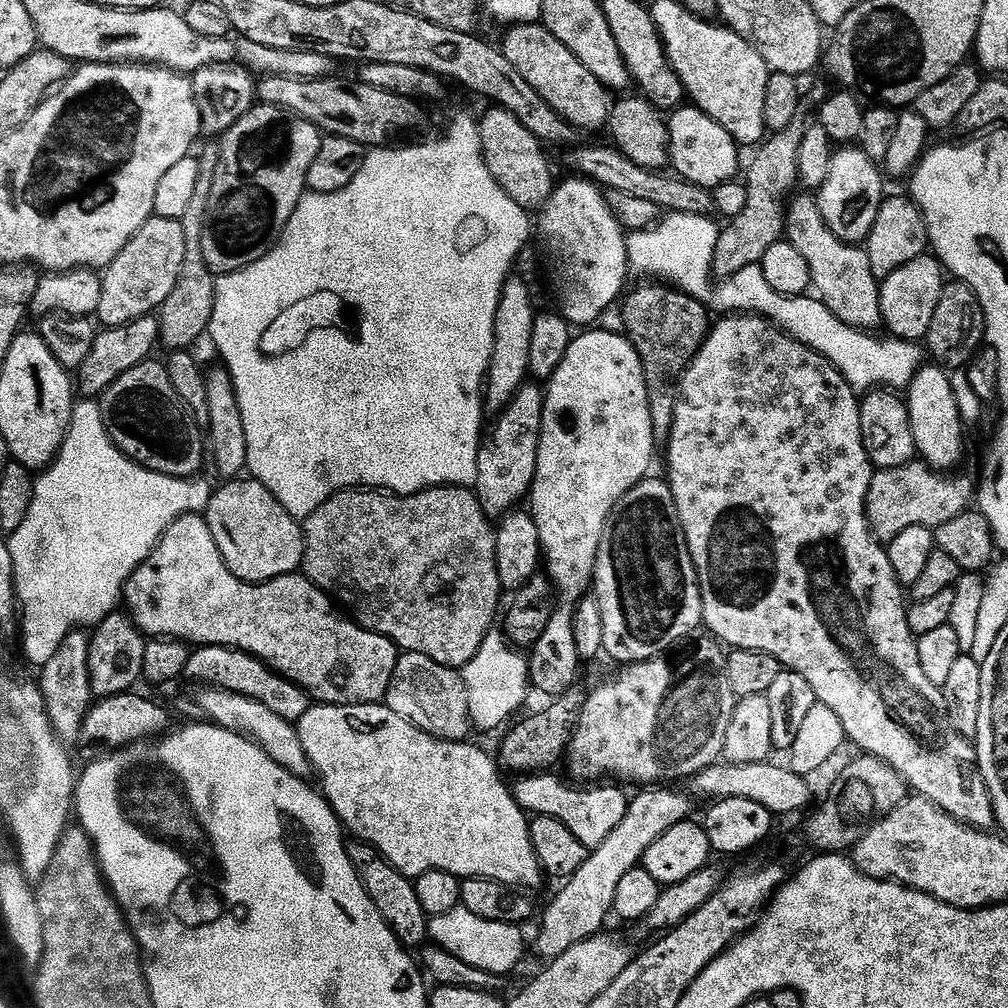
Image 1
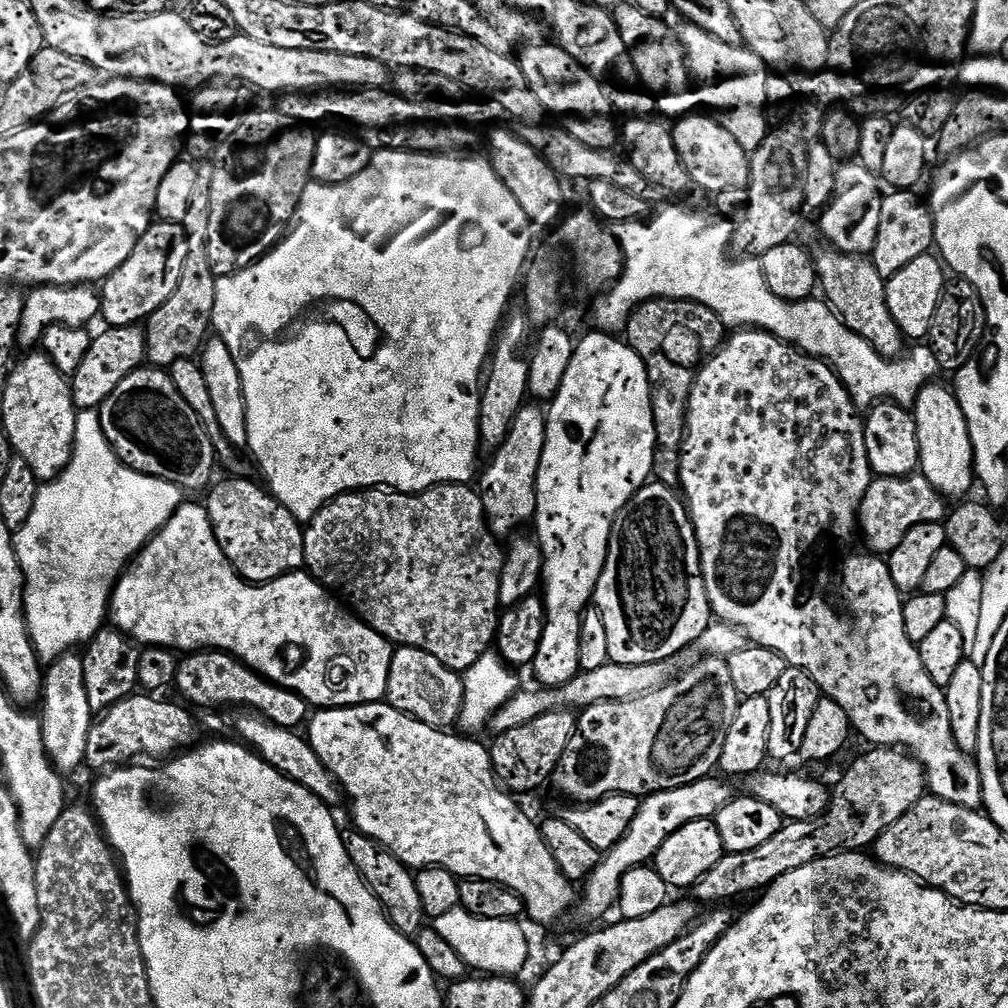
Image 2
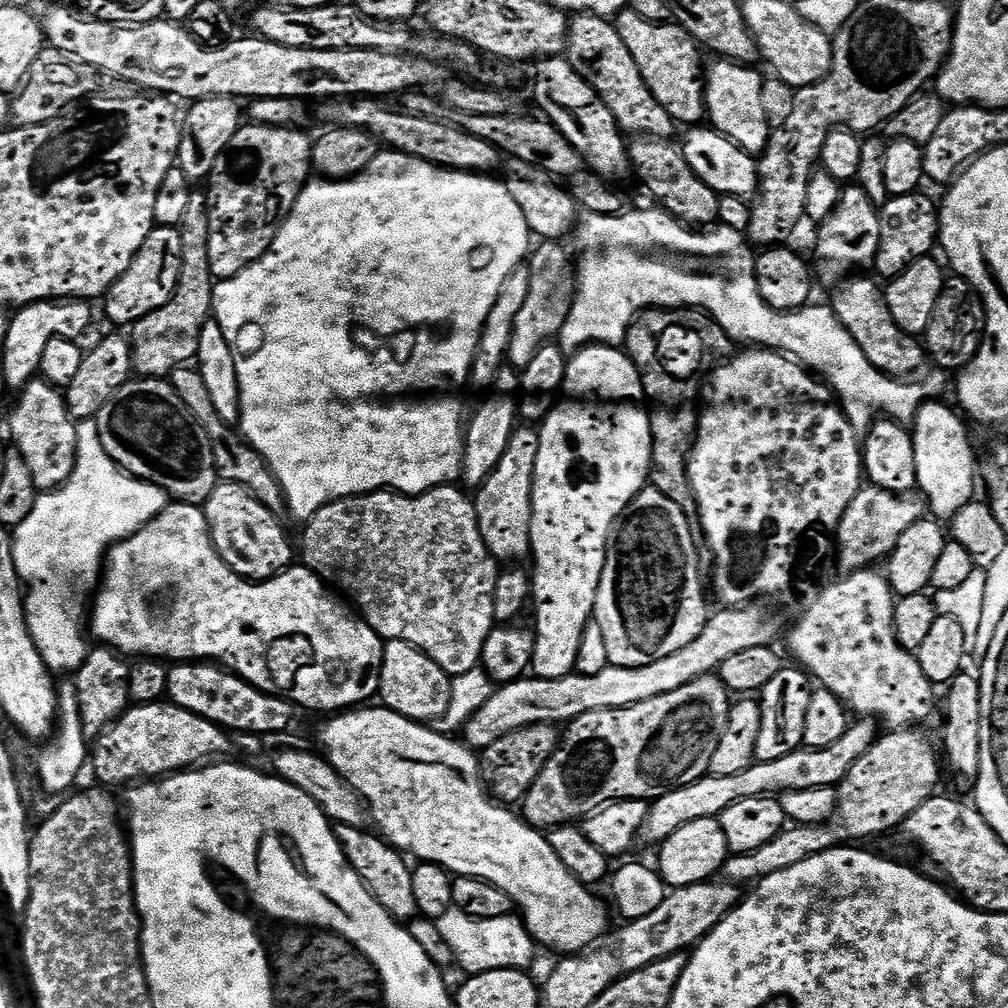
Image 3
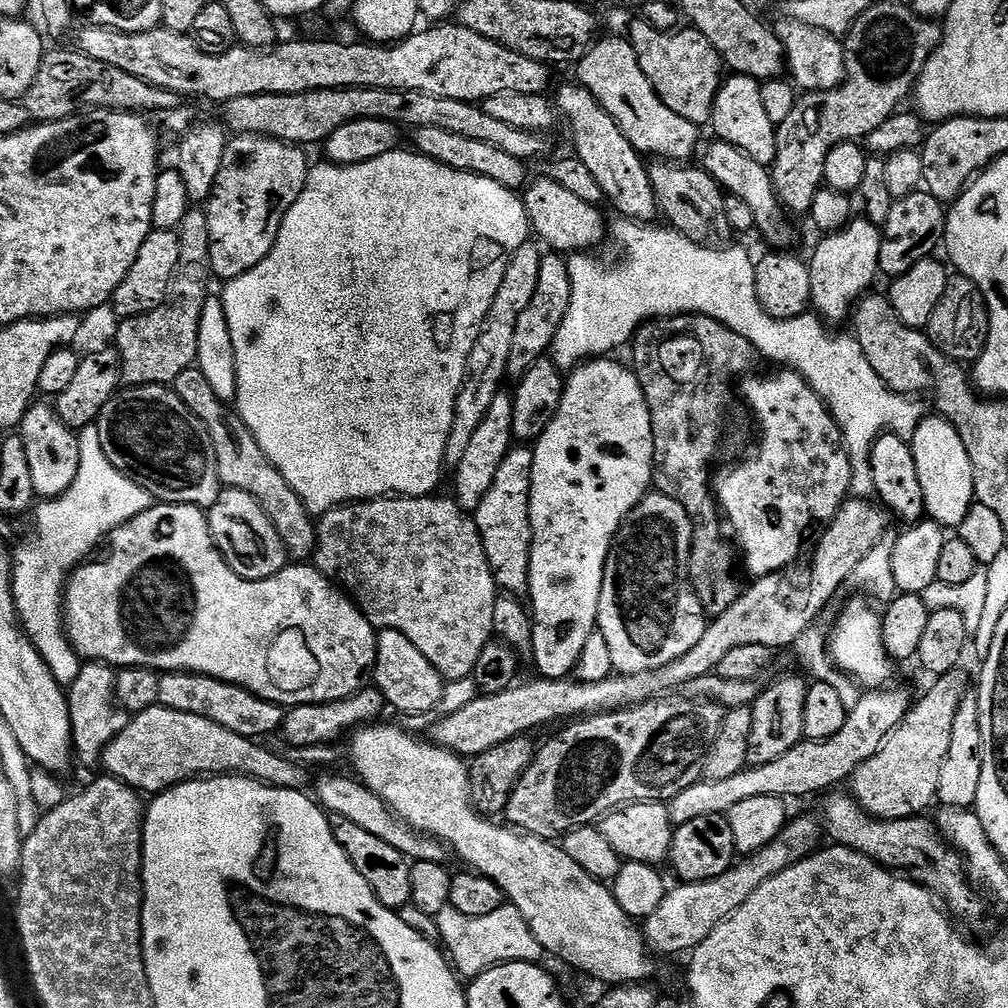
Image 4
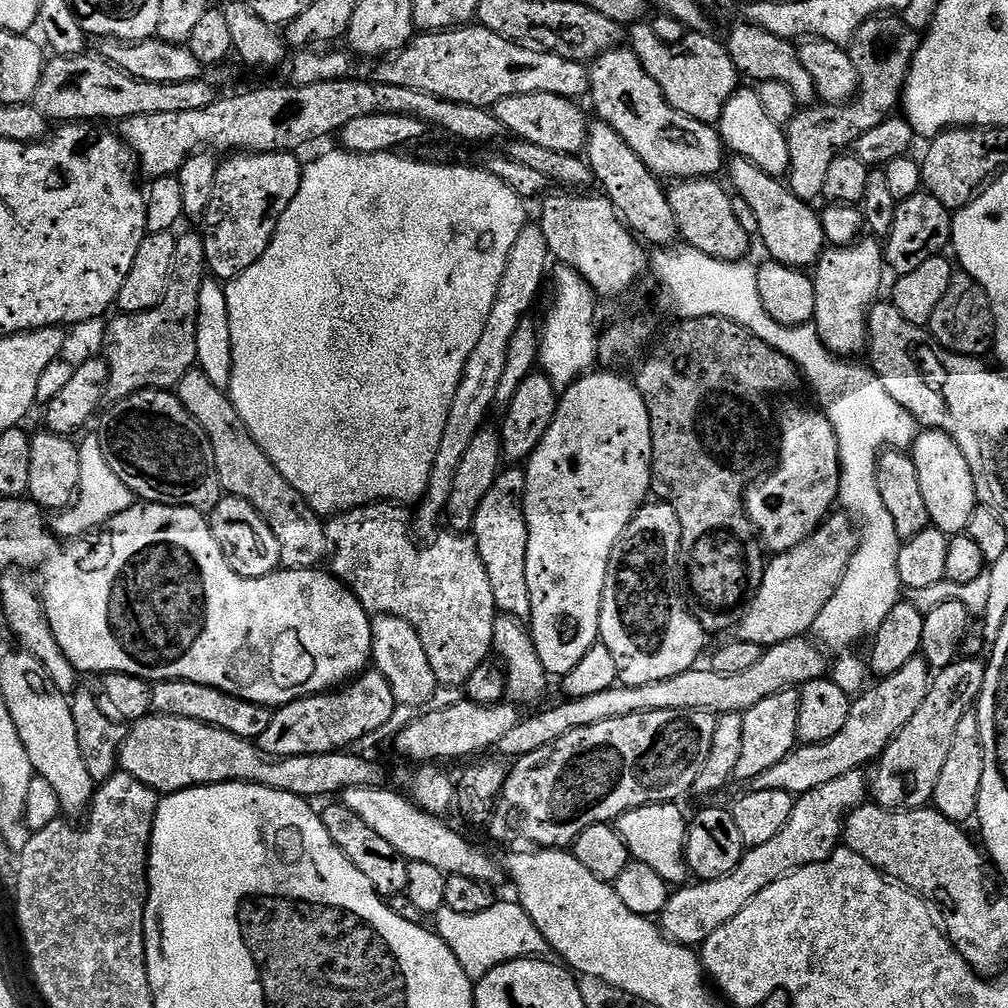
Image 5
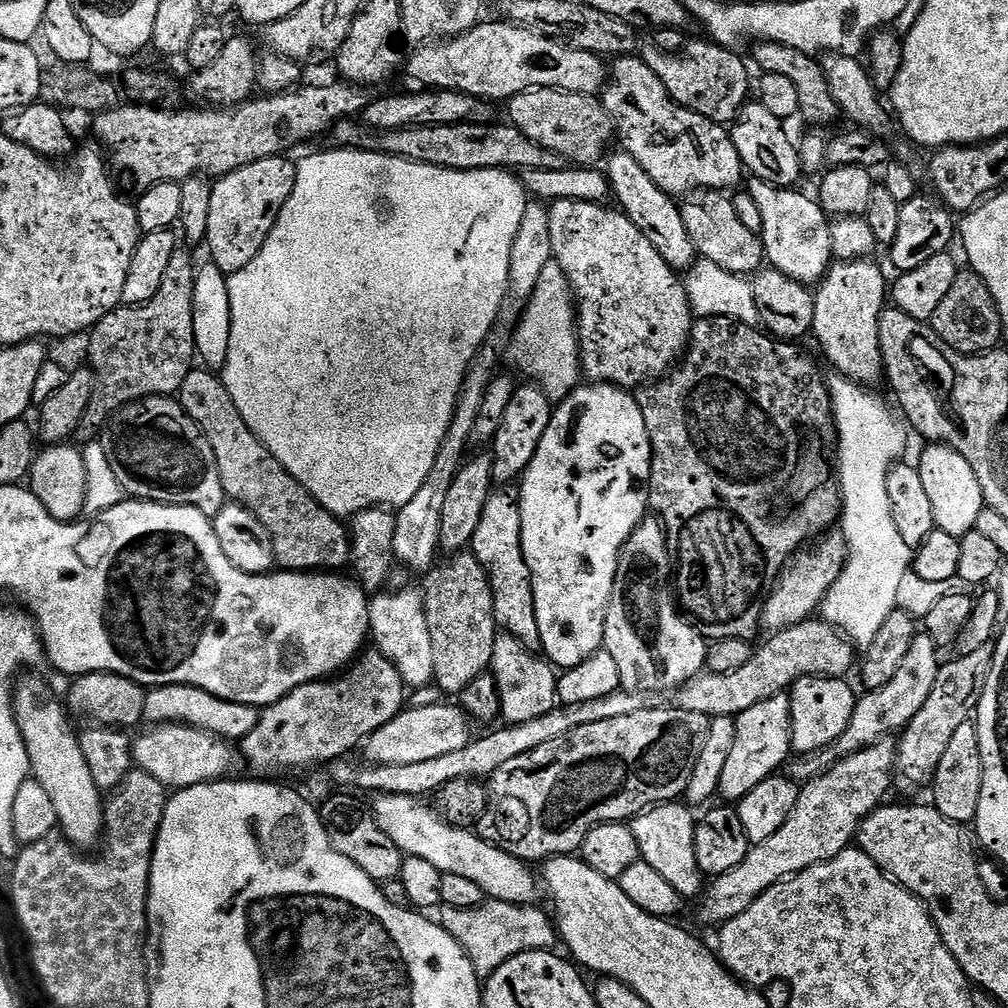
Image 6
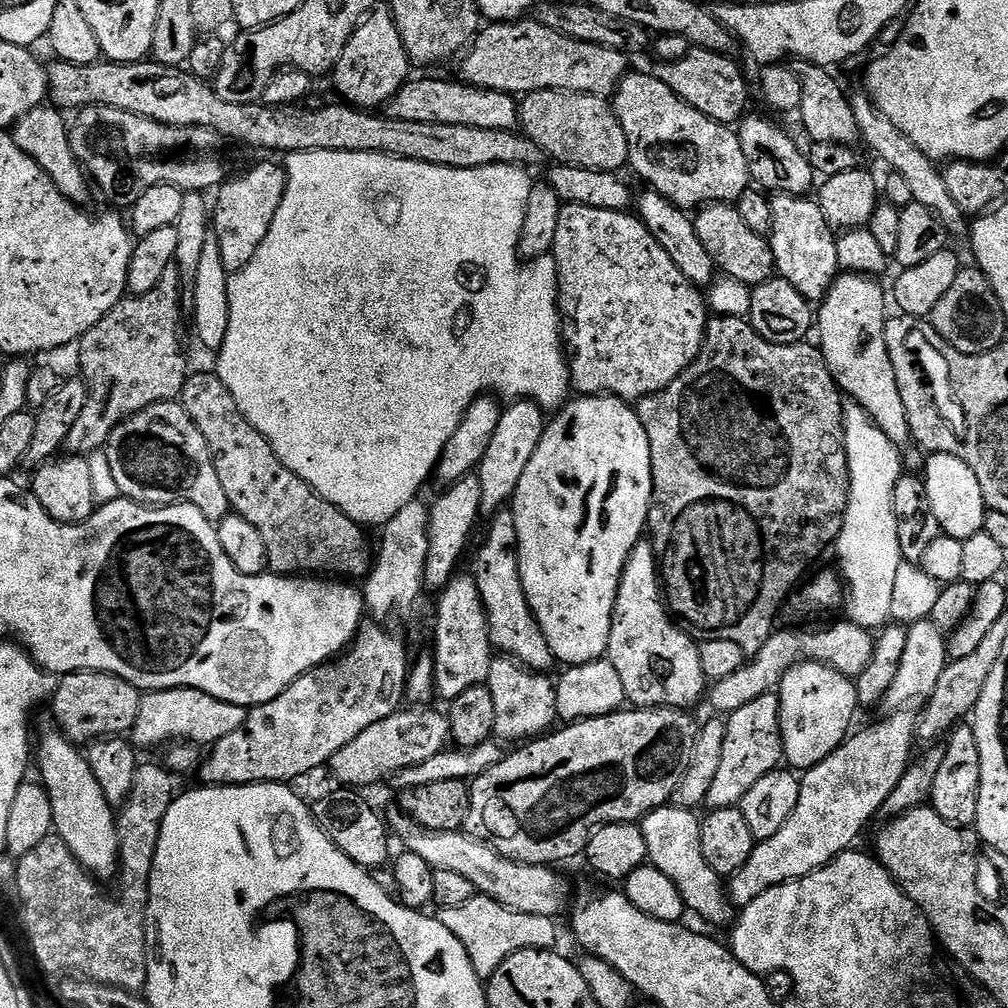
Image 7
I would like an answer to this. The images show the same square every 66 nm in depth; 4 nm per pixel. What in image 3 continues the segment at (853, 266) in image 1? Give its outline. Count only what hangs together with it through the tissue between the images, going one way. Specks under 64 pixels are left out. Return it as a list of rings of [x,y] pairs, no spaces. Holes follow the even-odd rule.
[[[856,278],[845,279],[835,289],[837,292],[830,301],[831,309],[842,322],[844,329],[855,338],[862,354],[870,358],[872,365],[886,375],[893,378],[908,378],[911,377],[911,372],[919,373],[925,367],[924,360],[926,364],[925,345],[909,332],[902,331],[898,322],[894,322],[894,314],[890,314],[890,306],[884,297],[885,289],[879,288],[875,284],[875,279],[852,279]]]

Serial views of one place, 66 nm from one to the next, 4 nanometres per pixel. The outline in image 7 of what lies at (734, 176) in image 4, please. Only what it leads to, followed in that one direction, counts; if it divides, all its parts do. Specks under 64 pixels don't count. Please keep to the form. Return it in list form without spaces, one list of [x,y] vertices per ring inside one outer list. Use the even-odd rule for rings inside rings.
[[[776,194],[771,197],[774,226],[770,243],[776,259],[779,279],[790,282],[790,286],[794,286],[794,290],[798,290],[798,294],[805,296],[809,302],[820,302],[832,289],[832,283],[836,281],[836,277],[841,271],[836,249],[837,237],[834,235],[833,228],[826,222],[819,203],[815,199],[804,199],[808,198],[800,194]]]

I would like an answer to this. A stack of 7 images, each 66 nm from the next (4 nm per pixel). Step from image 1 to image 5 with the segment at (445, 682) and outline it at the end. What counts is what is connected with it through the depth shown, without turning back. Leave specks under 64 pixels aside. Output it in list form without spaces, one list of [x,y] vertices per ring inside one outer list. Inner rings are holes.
[[[372,616],[372,658],[371,663],[390,682],[394,690],[397,705],[427,705],[429,698],[438,687],[436,675],[430,666],[430,658],[426,658],[426,650],[422,648],[422,638],[418,638],[418,630],[403,620],[401,616]]]

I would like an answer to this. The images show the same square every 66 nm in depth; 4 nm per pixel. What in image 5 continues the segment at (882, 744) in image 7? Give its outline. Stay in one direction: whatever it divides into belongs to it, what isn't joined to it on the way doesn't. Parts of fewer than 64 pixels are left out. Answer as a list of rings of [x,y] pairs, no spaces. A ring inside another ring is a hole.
[[[863,771],[842,774],[842,778],[826,782],[826,786],[818,786],[795,797],[790,818],[786,818],[786,826],[782,826],[782,830],[778,830],[770,842],[747,849],[730,874],[677,887],[669,895],[658,917],[664,935],[675,944],[703,946],[714,930],[726,926],[730,918],[746,910],[748,903],[758,898],[766,886],[778,882],[802,866],[830,858],[841,847],[848,813],[865,803],[869,795],[870,784],[864,775]]]

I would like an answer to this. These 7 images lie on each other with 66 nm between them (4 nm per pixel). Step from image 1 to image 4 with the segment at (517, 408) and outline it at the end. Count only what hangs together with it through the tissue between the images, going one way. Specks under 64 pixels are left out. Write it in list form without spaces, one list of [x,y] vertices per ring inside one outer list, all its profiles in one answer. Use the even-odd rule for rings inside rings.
[[[514,446],[502,458],[502,467],[498,470],[486,498],[482,498],[482,506],[474,514],[476,529],[482,538],[482,546],[486,550],[486,558],[490,562],[492,572],[496,576],[496,587],[501,593],[523,597],[528,591],[528,575],[530,574],[530,554],[532,553],[532,523],[530,522],[530,490],[534,474],[534,451],[528,446]]]

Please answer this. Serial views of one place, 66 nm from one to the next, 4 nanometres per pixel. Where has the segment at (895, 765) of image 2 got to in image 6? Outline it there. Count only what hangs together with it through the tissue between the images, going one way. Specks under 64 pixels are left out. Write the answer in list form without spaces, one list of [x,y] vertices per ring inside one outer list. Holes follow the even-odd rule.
[[[987,644],[982,646],[982,650],[974,650],[974,654],[957,655],[956,660],[949,664],[948,661],[941,663],[938,678],[934,678],[934,690],[930,690],[930,698],[926,698],[926,706],[922,706],[922,710],[918,710],[918,714],[914,714],[911,722],[899,733],[894,773],[897,789],[900,787],[904,792],[912,792],[923,784],[924,787],[931,785],[938,762],[942,762],[942,754],[946,754],[958,726],[969,723],[980,705],[995,653],[995,647]]]

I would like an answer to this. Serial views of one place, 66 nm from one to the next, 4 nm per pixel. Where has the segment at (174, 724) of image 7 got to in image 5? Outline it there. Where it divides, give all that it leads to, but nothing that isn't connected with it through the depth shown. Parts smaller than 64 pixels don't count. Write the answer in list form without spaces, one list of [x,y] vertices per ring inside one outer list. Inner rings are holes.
[[[162,680],[152,684],[152,707],[161,716],[194,718],[198,722],[213,724],[230,730],[247,740],[259,741],[270,726],[273,709],[263,704],[246,702],[237,696],[227,696],[222,690],[189,680]]]

